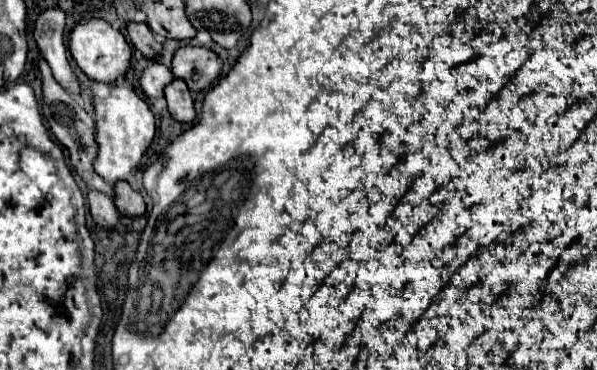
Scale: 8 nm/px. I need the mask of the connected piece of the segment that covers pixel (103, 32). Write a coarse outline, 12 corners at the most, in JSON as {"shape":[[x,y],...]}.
{"shape":[[96,17],[68,35],[90,79],[114,83],[132,57],[124,35]]}

